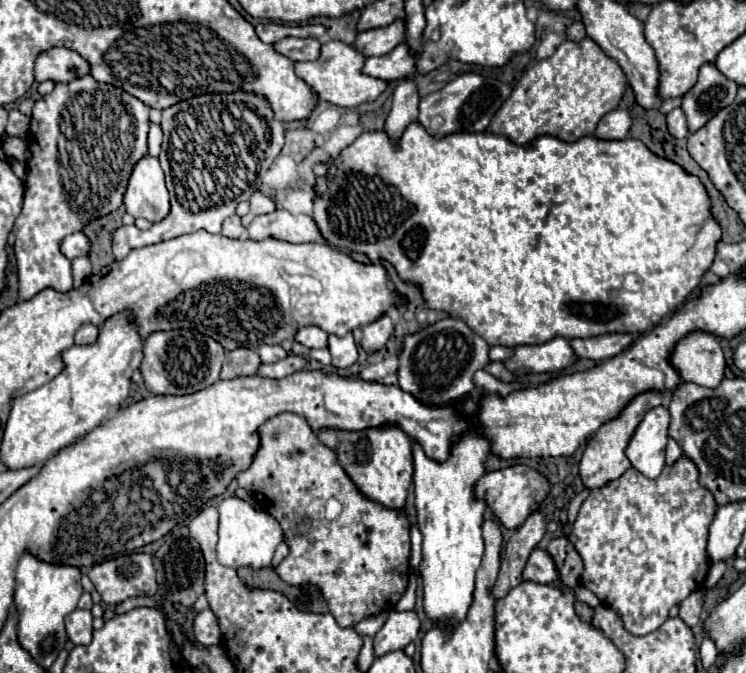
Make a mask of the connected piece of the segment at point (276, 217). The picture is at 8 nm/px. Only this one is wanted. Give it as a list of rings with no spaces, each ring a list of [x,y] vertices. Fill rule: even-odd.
[[[275,210],[271,214],[257,216],[249,226],[247,234],[251,240],[277,238],[285,242],[325,242],[317,232],[311,216],[291,214],[287,210]]]

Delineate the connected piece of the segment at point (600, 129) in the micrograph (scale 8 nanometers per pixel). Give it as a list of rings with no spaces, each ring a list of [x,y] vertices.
[[[617,108],[599,120],[595,136],[603,140],[625,140],[629,134],[629,128],[631,128],[629,110]]]

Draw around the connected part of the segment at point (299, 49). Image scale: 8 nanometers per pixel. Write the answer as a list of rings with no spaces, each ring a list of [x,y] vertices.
[[[283,38],[273,44],[275,52],[287,56],[293,62],[299,60],[315,60],[319,56],[321,44],[313,38]]]

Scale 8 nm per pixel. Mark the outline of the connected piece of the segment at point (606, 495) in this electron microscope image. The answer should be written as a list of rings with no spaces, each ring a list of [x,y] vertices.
[[[685,454],[675,464],[665,466],[661,476],[655,480],[645,478],[635,468],[629,468],[623,476],[591,490],[573,524],[569,540],[583,558],[585,570],[581,584],[597,594],[605,606],[613,608],[621,616],[625,628],[635,636],[657,630],[667,620],[667,614],[675,604],[705,584],[711,566],[707,558],[707,536],[715,510],[717,502],[713,494],[701,486],[699,470]]]

